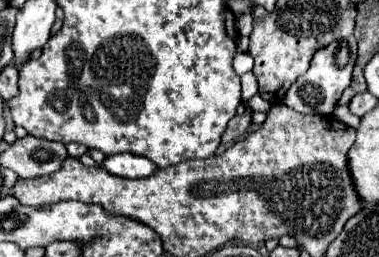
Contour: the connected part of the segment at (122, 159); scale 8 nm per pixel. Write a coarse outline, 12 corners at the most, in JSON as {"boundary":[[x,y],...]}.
{"boundary":[[117,153],[101,167],[129,179],[149,177],[157,169],[147,157]]}

